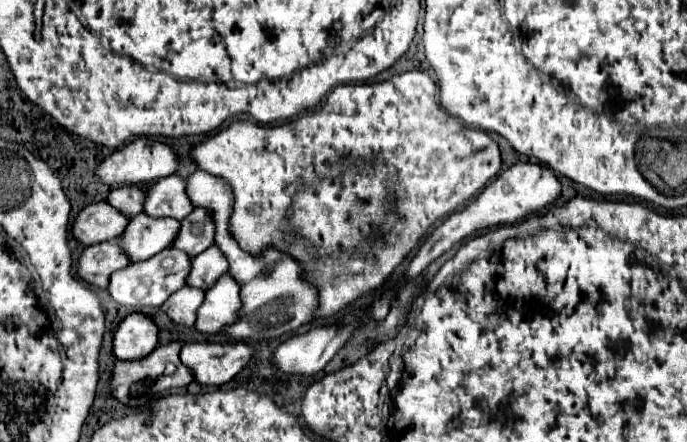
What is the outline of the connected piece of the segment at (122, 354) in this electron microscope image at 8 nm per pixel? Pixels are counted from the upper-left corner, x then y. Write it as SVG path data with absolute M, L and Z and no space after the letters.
M131 312L117 328L113 352L119 360L137 360L147 356L159 342L159 328L151 316Z

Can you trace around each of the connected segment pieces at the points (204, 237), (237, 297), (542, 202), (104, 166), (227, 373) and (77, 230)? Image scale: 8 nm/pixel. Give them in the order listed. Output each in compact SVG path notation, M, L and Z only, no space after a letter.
M195 208L189 218L181 220L179 236L173 242L173 248L185 250L191 258L207 250L215 240L215 222L213 222L213 210Z
M223 274L217 286L207 290L201 310L197 310L195 328L199 332L215 334L231 326L241 316L241 288L231 274Z
M529 162L511 166L495 182L491 182L471 204L467 204L459 212L453 212L441 226L437 226L427 236L427 240L421 244L419 252L411 258L411 262L405 270L405 280L415 280L433 260L437 260L453 244L461 242L463 238L471 236L473 232L483 230L483 228L493 228L493 226L499 226L499 224L515 224L517 220L543 210L559 194L561 194L561 186L559 186L555 174L549 168L543 168L539 164L529 164Z
M137 138L131 144L127 144L125 148L113 152L109 158L105 158L99 166L97 166L97 176L105 182L105 184L139 184L139 182L155 182L157 178L169 176L173 172L177 172L179 168L179 156L173 148L169 148L167 144L161 142L151 142L149 138Z
M197 342L185 344L181 350L181 360L193 370L195 380L213 386L227 384L253 356L255 348L247 342Z
M103 200L97 204L89 204L79 212L73 224L73 234L85 246L91 246L105 240L119 240L127 224L129 218Z

